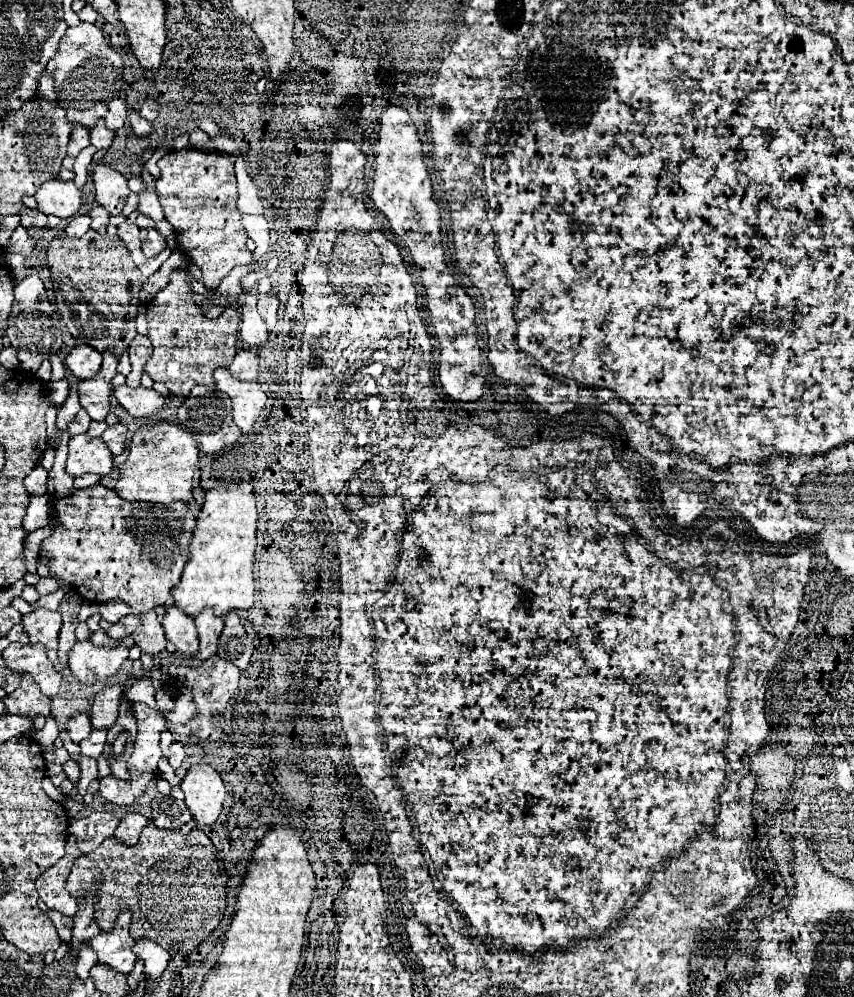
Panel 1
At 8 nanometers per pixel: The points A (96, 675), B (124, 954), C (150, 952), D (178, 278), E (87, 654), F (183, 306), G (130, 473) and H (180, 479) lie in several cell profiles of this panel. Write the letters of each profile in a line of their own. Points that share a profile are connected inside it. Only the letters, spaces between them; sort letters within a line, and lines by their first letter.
A E
B
C
D F
G H

